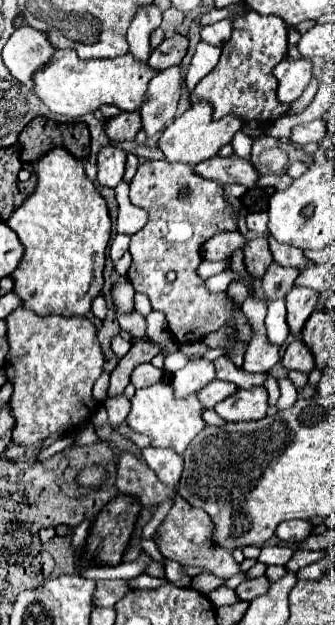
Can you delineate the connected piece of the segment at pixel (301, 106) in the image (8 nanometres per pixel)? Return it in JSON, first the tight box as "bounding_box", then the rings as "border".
{"bounding_box":[290,78,319,114],"border":[[[313,78],[303,94],[291,103],[290,114],[300,114],[313,100],[319,87],[319,80]]]}

